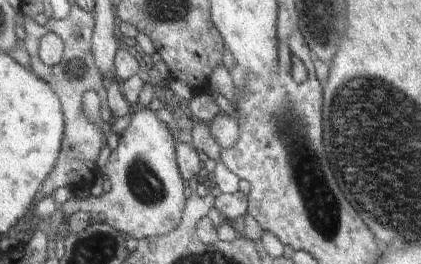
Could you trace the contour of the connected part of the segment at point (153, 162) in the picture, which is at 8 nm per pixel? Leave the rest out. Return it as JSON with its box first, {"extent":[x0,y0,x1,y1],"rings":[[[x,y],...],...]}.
{"extent":[59,107,193,240],"rings":[[[134,107],[129,126],[118,135],[118,147],[114,151],[107,151],[103,159],[101,172],[110,182],[110,191],[95,198],[89,193],[75,195],[66,202],[59,204],[65,218],[69,218],[77,210],[88,213],[102,212],[106,215],[107,223],[112,228],[125,232],[128,237],[134,237],[138,240],[160,236],[178,229],[179,225],[182,224],[183,213],[186,211],[187,200],[193,184],[187,182],[184,175],[180,174],[178,153],[175,150],[177,144],[168,129],[166,124],[160,122],[158,116],[149,107]]]}

